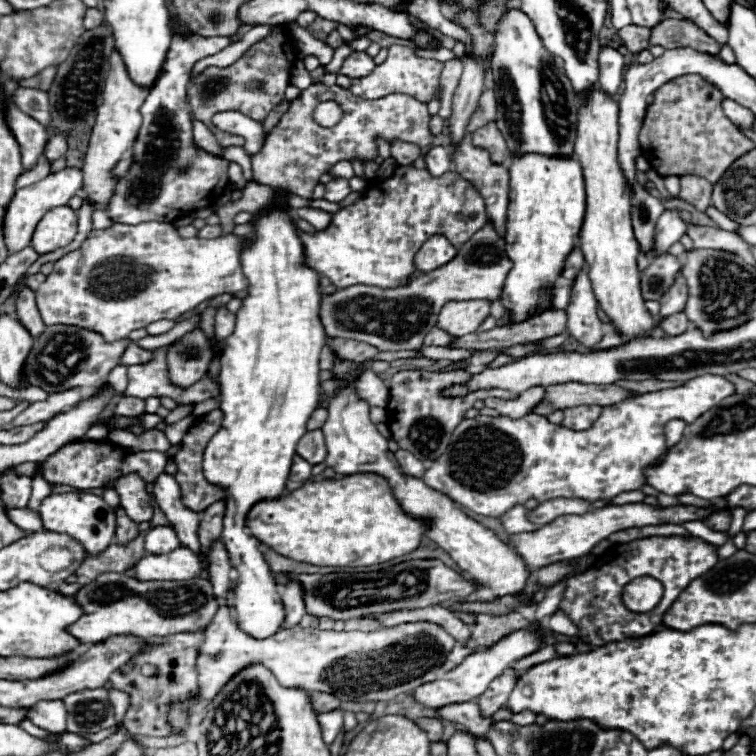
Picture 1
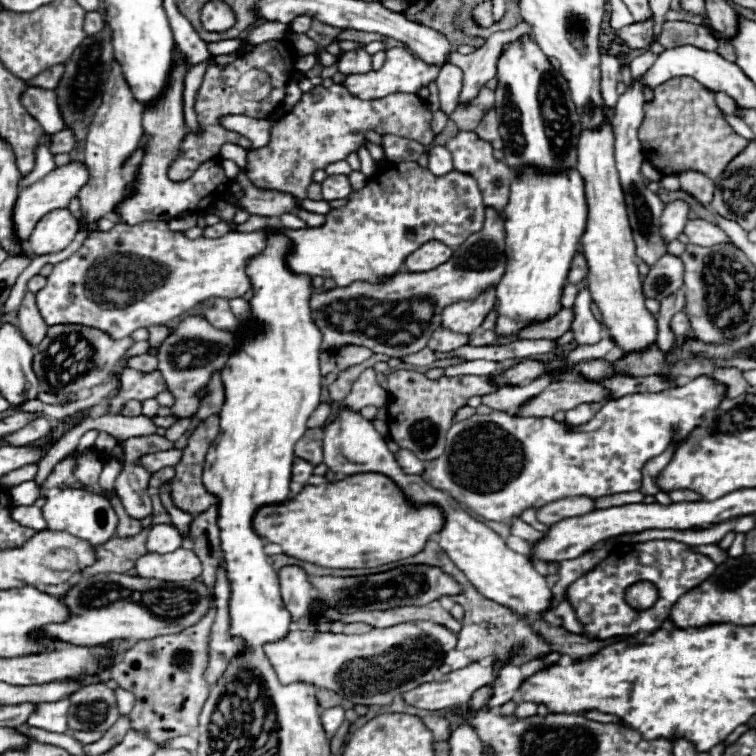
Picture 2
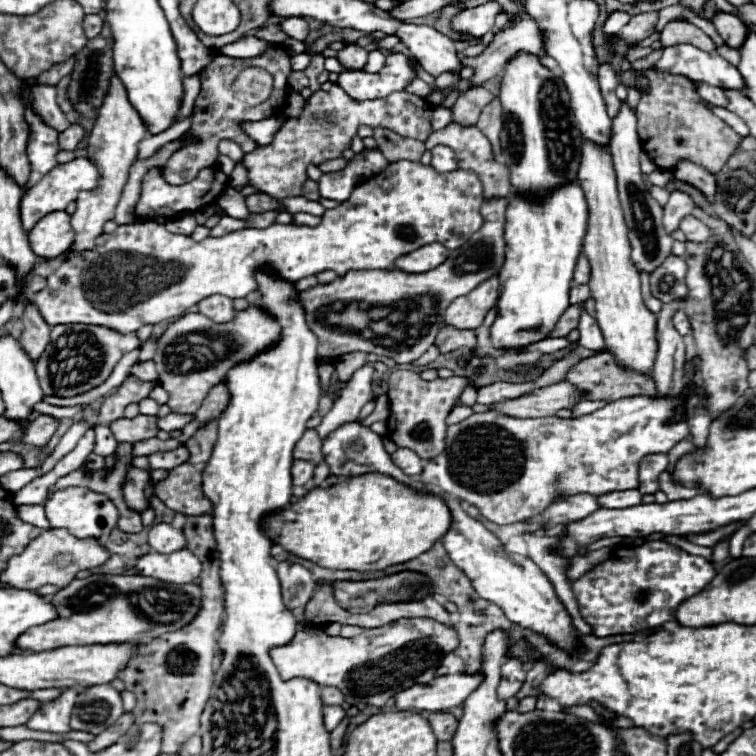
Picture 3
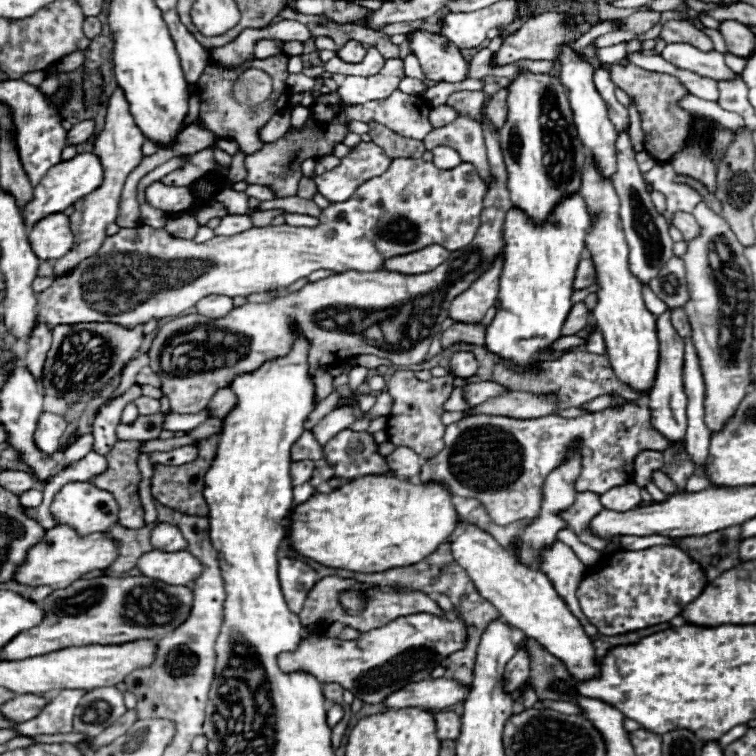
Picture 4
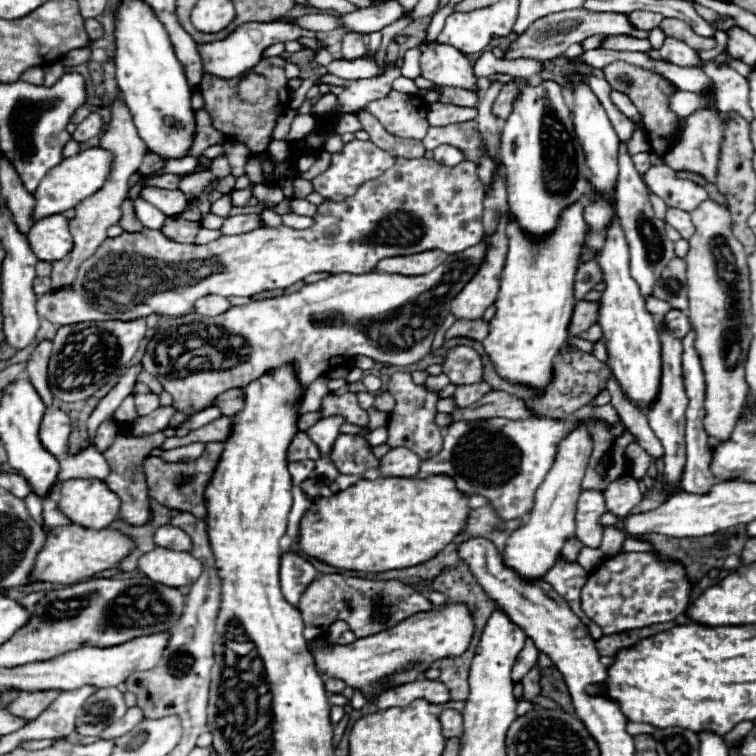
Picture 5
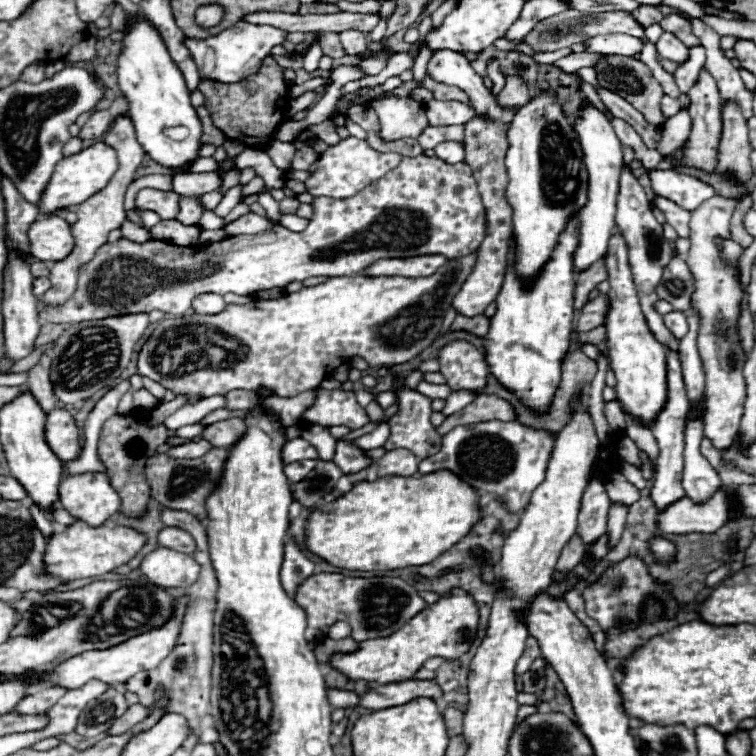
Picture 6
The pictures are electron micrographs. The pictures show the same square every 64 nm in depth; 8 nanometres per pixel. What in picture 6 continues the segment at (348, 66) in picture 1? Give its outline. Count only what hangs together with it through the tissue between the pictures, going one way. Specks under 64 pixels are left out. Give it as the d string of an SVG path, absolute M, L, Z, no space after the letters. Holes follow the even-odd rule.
M340 32L340 42L344 46L344 52L346 54L358 54L358 52L364 52L366 50L366 34L362 32Z

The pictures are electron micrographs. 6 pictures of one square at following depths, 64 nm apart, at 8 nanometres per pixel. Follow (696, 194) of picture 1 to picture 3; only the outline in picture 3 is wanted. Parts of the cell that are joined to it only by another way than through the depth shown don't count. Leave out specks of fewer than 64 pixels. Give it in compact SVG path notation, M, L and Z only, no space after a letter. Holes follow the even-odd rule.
M680 160L674 168L674 176L682 182L688 182L692 186L696 186L708 200L714 198L716 192L716 176L710 174L706 168L702 168L700 164L694 164L690 160Z

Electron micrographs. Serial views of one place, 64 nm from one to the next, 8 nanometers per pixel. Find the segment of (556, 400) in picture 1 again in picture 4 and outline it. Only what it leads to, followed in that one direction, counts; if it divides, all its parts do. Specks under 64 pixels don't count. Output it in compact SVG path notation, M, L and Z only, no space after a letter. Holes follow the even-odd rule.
M506 392L466 410L466 416L490 414L506 418L540 418L556 412L556 398L538 398L528 392Z

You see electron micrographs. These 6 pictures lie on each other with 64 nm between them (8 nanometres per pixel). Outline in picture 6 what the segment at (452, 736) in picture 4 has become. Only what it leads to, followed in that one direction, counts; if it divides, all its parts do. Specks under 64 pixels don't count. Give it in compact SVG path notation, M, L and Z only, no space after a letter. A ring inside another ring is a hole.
M448 708L448 710L444 712L444 724L446 724L448 736L458 736L458 734L462 734L464 712L460 712L460 710L456 710L456 708Z

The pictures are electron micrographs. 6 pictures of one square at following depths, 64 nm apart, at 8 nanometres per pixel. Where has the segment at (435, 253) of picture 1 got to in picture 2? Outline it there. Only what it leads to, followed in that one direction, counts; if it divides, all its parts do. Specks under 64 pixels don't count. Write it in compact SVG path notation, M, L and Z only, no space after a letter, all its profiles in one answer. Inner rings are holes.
M438 240L426 242L422 248L412 252L404 260L404 268L408 272L428 272L428 270L444 264L450 256L452 256L452 250L448 246L444 246L442 242L438 242Z

